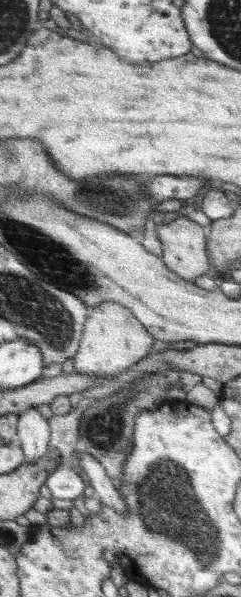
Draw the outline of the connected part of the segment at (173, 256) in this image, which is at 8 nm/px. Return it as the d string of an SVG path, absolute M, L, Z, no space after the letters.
M186 216L156 226L162 244L162 259L169 270L193 282L202 274L211 274L210 257L206 250L209 239L201 225Z

